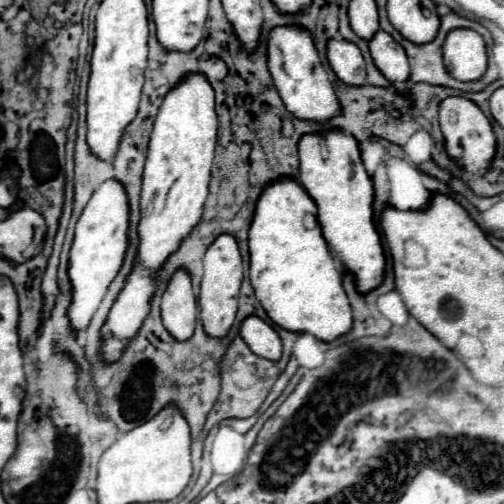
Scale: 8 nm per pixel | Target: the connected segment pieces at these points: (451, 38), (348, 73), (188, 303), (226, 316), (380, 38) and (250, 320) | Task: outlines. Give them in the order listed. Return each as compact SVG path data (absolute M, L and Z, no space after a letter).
M452 29L442 45L444 65L458 81L476 81L486 71L486 43L480 33Z
M336 37L326 45L328 63L336 77L346 85L362 85L366 81L366 63L360 55L360 49L352 41L342 41Z
M180 267L176 269L162 295L162 323L174 339L184 341L194 333L196 311L198 307L192 291L190 273Z
M226 233L218 235L214 239L214 245L210 245L210 249L204 255L204 277L200 285L200 297L198 297L200 317L202 317L202 323L208 335L224 337L228 329L232 327L236 309L238 309L238 293L240 293L242 277L244 277L242 255L240 255L236 239Z
M380 29L368 41L368 47L380 73L388 77L400 93L406 93L406 79L410 75L410 67L402 45L398 45L398 41L394 41L386 31Z
M256 315L246 317L240 323L240 337L246 341L246 345L250 347L250 351L254 355L270 359L270 361L280 359L280 353L282 353L280 337L272 329L272 325L268 325L260 317L256 317Z

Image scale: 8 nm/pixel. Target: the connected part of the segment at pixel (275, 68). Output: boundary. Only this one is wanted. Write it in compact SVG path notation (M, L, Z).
M284 25L274 27L268 33L268 71L274 79L274 87L278 89L286 109L298 119L310 121L328 121L330 117L340 113L338 99L334 95L332 83L322 67L314 41L306 29L300 25Z

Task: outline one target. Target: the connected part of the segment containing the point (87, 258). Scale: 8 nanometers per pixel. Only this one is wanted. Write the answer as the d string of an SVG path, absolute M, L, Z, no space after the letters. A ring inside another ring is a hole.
M104 181L94 195L90 197L88 205L84 207L78 223L76 223L76 235L70 249L70 281L74 287L72 305L68 309L72 327L82 333L88 327L88 321L96 313L108 285L118 275L126 245L130 245L126 233L130 229L130 203L126 201L126 189L118 185L118 181Z

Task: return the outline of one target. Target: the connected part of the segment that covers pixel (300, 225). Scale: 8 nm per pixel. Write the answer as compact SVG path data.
M278 177L274 185L266 185L266 189L262 189L248 233L250 281L256 299L276 325L288 331L312 333L320 341L334 341L336 337L350 331L352 313L350 303L346 301L346 293L342 289L342 275L338 271L334 253L322 235L322 229L318 225L316 227L304 225L304 217L316 215L316 211L318 209L312 197L302 189L302 185L294 177Z

